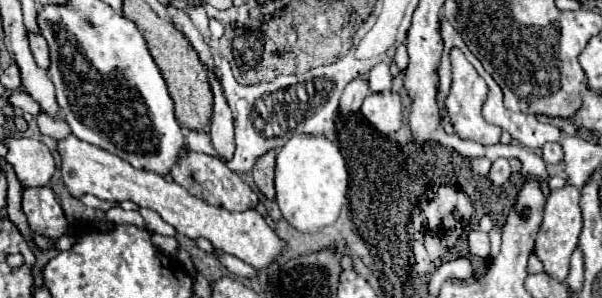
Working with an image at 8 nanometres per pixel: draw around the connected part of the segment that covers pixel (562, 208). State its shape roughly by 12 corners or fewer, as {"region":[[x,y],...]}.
{"region":[[550,192],[534,246],[564,282],[582,232],[580,192]]}

